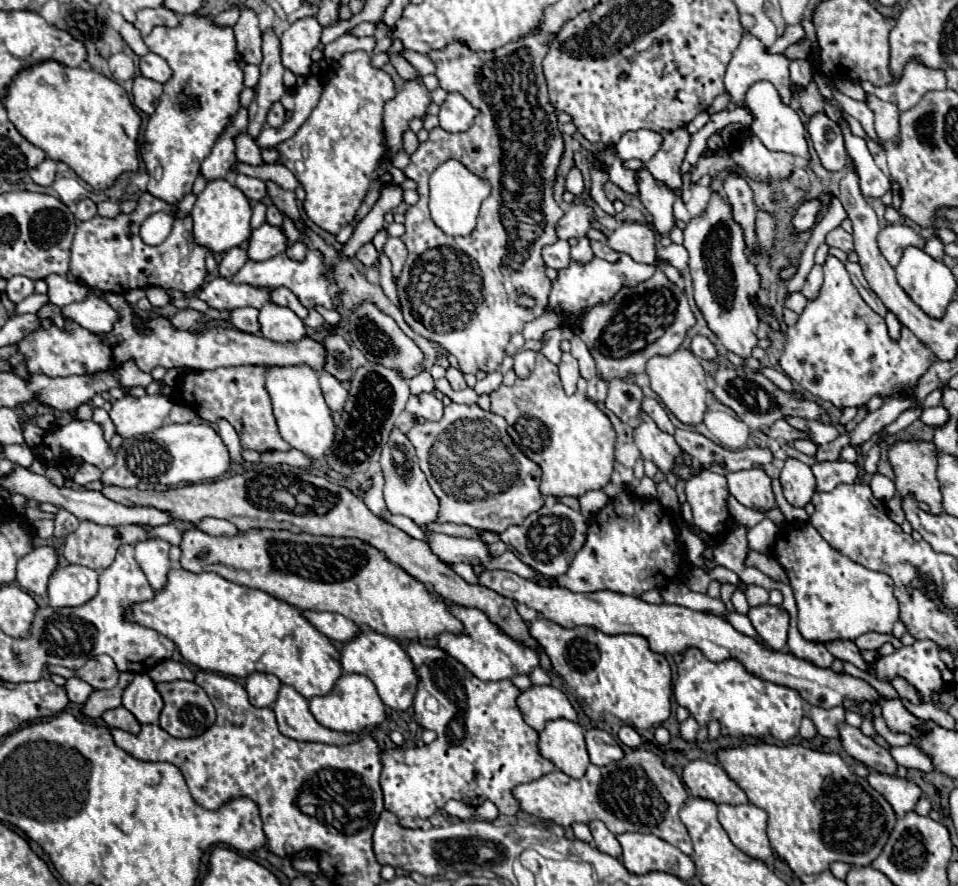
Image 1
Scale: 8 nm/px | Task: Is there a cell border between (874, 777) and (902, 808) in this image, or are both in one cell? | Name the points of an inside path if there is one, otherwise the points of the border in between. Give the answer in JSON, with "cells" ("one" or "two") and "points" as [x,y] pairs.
{"cells":"one","points":[[894,788]]}

